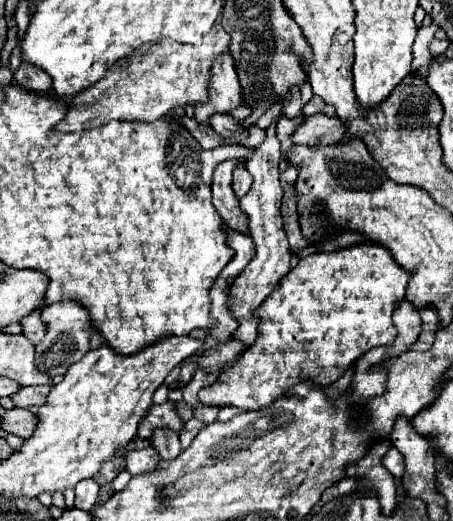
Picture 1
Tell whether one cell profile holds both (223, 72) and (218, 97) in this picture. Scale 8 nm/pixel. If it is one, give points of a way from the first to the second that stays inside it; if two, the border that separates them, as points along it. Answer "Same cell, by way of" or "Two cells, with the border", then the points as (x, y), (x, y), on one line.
Same cell, by way of (226, 85)

